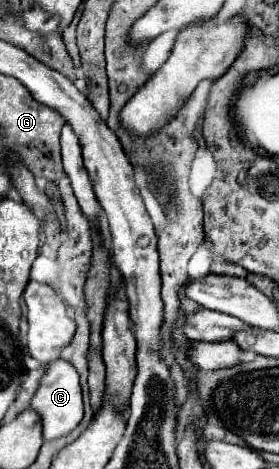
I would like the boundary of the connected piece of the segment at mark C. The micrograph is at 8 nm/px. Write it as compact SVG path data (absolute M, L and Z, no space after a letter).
M55 360L47 366L45 376L31 400L31 408L41 416L43 422L43 438L55 440L65 434L69 434L83 418L83 400L81 400L81 386L79 386L79 374L75 366L67 360Z

